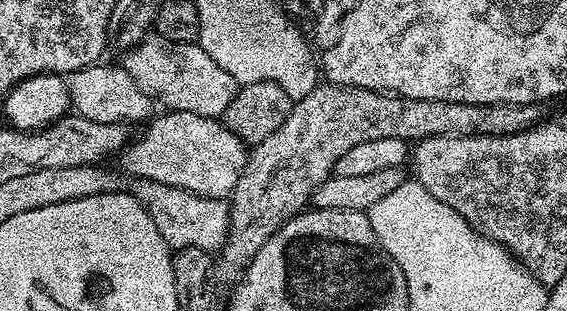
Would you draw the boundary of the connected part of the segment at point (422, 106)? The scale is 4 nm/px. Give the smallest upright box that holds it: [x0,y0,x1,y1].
[217,82,543,277]

